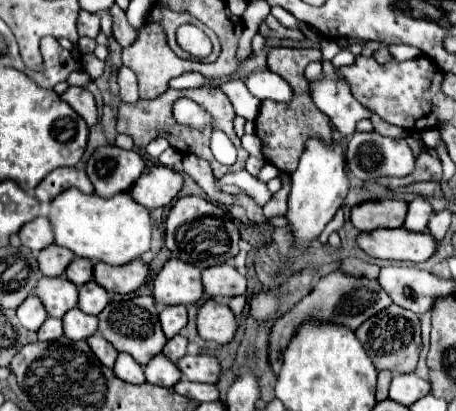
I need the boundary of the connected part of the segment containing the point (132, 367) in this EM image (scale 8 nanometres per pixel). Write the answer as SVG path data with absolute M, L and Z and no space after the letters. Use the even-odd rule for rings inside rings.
M121 352L117 362L115 362L115 374L125 380L125 382L131 382L131 384L143 384L145 382L145 374L143 374L143 368L133 360L131 354L125 354Z

